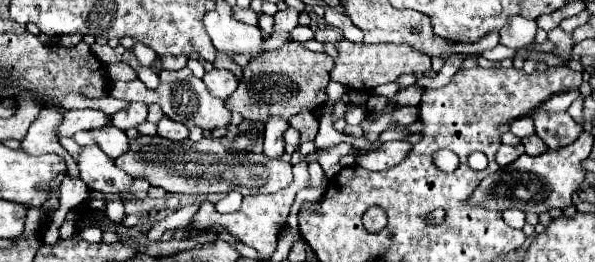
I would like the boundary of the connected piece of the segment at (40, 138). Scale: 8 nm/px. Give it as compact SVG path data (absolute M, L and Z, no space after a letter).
M41 109L37 119L31 123L27 135L21 139L21 149L27 155L43 155L43 153L59 153L65 159L71 157L57 139L57 123L61 123L63 115L57 109Z

